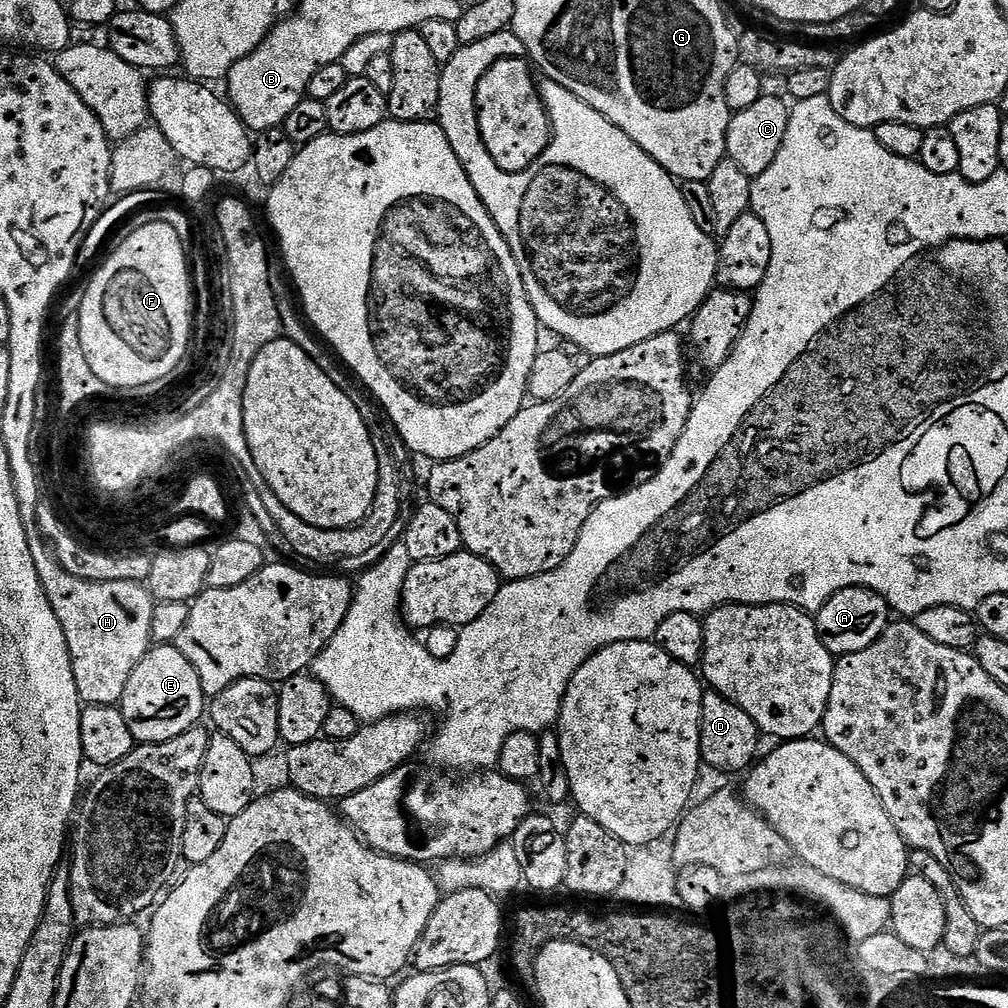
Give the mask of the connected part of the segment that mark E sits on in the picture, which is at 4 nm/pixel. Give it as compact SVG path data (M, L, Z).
M161 643L159 646L149 647L147 654L140 659L126 682L126 690L118 707L122 718L126 718L126 726L130 726L130 734L134 739L141 744L161 744L201 723L200 715L203 712L205 715L206 712L206 697L202 682L198 678L198 670L190 666L190 662L180 653L179 648L171 643Z

